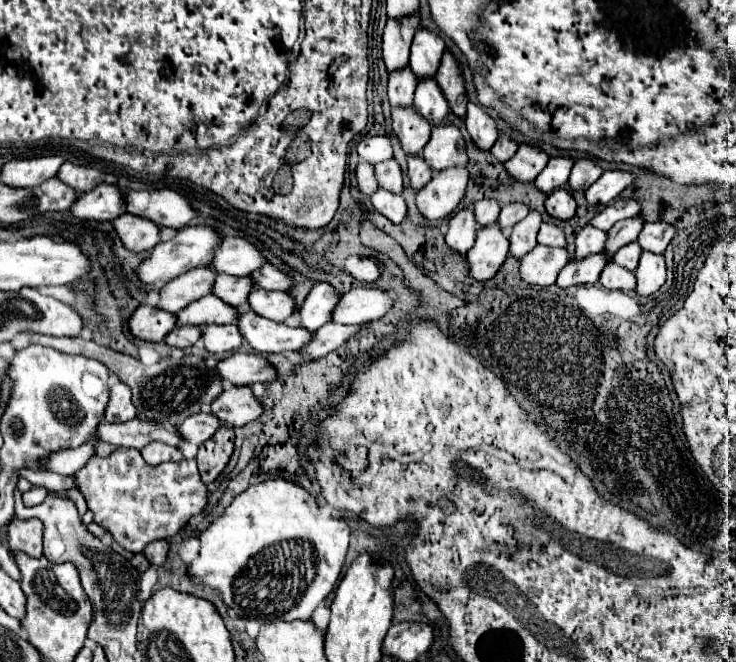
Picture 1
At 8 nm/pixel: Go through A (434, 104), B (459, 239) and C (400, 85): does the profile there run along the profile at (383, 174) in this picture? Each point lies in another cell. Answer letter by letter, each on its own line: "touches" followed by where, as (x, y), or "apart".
A: apart
B: apart
C: apart

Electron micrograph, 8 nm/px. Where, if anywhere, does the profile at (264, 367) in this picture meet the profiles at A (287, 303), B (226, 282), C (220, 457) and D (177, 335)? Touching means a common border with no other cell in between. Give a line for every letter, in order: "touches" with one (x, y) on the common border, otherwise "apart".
A: apart
B: apart
C: apart
D: apart

